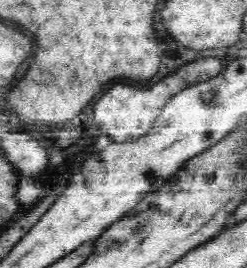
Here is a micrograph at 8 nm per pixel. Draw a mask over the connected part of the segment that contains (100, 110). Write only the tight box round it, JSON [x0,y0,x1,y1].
[93,57,221,142]

